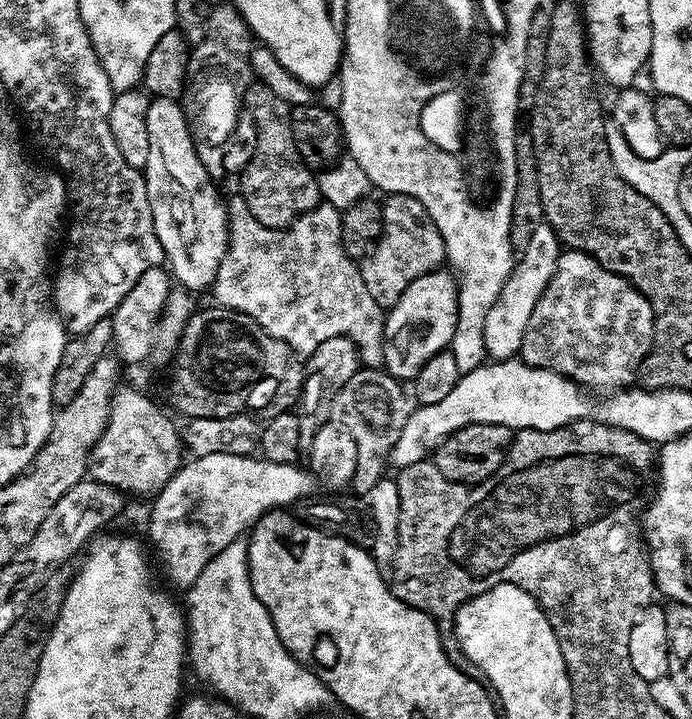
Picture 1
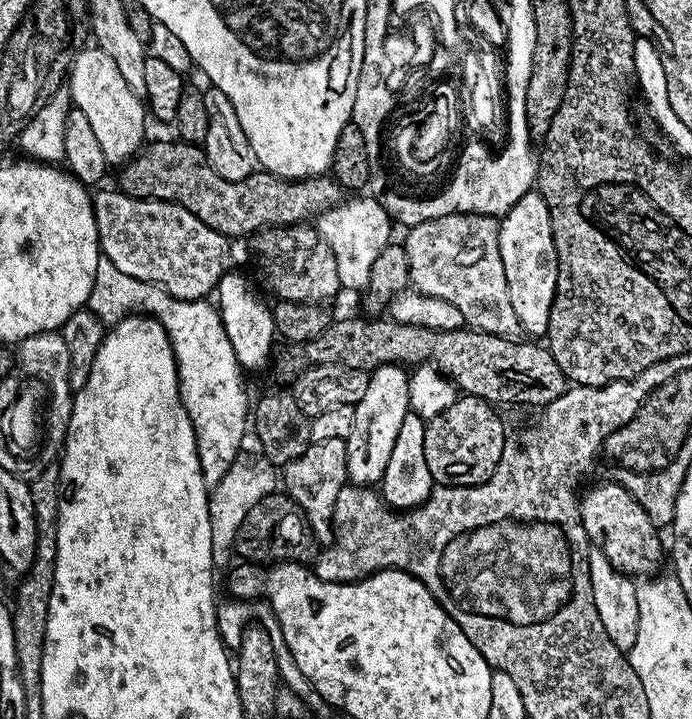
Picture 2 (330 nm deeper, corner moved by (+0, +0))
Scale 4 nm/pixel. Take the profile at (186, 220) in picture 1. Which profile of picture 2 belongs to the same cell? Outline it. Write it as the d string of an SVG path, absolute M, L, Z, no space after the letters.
M95 46L85 47L77 52L66 80L66 88L75 111L86 114L86 119L90 121L109 165L127 164L145 143L146 104L142 97L126 84L126 78L122 78L118 66L114 66L110 54Z

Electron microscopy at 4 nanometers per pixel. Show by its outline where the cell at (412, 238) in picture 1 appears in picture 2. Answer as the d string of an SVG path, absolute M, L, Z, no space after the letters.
M455 212L409 228L406 235L402 243L410 262L408 283L415 291L458 306L465 325L478 332L512 338L521 331L506 290L497 217Z

